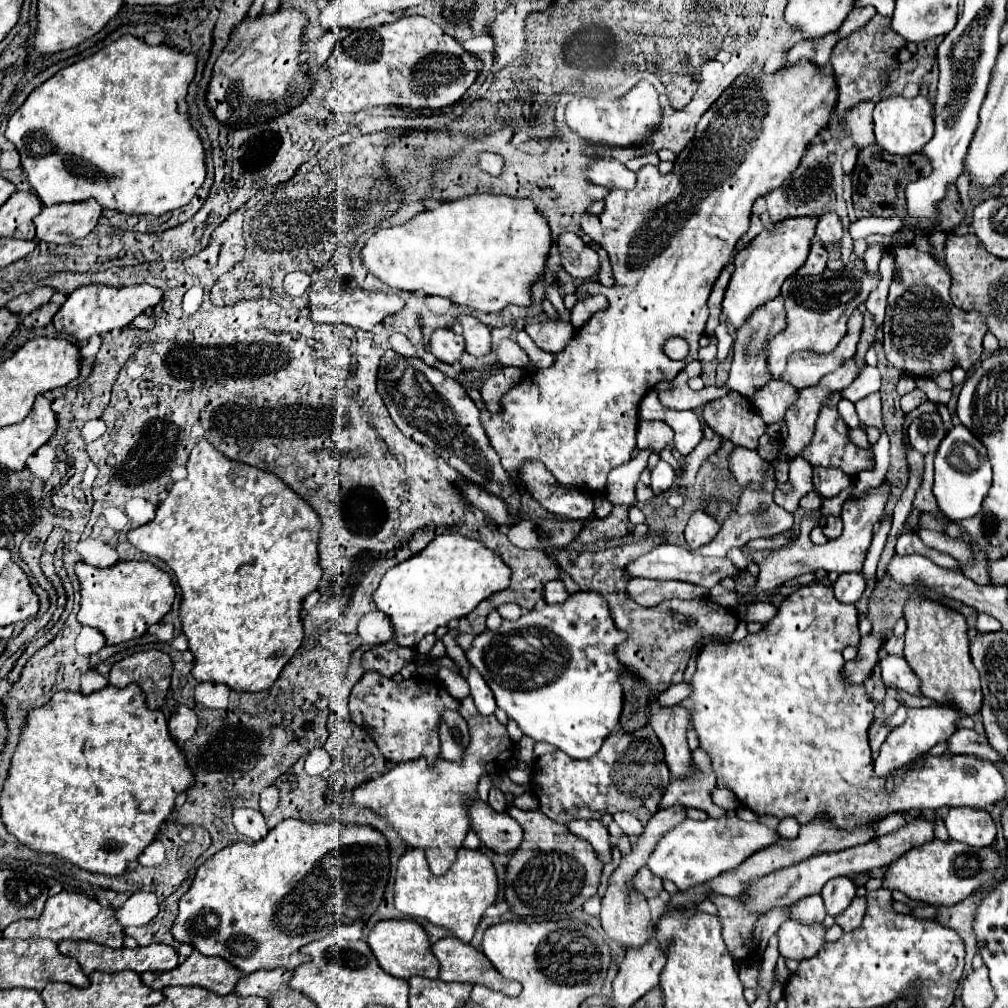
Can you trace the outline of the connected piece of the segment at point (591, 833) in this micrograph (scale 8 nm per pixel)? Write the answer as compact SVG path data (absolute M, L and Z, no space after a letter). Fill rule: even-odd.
M592 820L592 822L572 822L570 824L572 834L586 838L596 850L596 858L600 858L602 864L612 862L612 848L610 848L610 834L606 830L606 826L600 820Z

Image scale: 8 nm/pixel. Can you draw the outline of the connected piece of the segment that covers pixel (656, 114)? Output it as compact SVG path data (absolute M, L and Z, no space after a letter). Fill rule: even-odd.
M646 80L638 82L626 96L618 98L618 100L600 100L600 98L574 98L568 108L566 108L566 122L568 126L594 142L604 142L606 146L630 146L638 140L642 140L642 136L646 136L646 128L658 124L660 120L660 104L658 104L658 94L654 90L654 86Z

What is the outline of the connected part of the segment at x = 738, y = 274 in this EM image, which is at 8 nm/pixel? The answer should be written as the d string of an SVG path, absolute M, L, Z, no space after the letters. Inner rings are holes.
M818 216L788 218L784 222L778 222L772 230L760 232L744 250L740 250L734 256L736 270L730 278L730 284L724 296L724 308L722 308L722 314L728 324L732 324L734 328L740 328L754 308L758 308L760 304L780 294L780 286L784 284L784 280L792 276L806 262L810 242L814 238L816 222L818 222Z

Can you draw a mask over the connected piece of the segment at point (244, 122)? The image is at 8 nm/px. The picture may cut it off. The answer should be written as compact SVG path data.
M278 8L274 12L262 12L254 18L244 18L236 30L232 30L228 46L222 56L216 60L212 80L208 86L208 104L214 116L232 128L244 128L268 122L296 108L312 92L314 82L308 72L304 72L300 54L302 54L302 32L308 24L308 16L296 8Z

